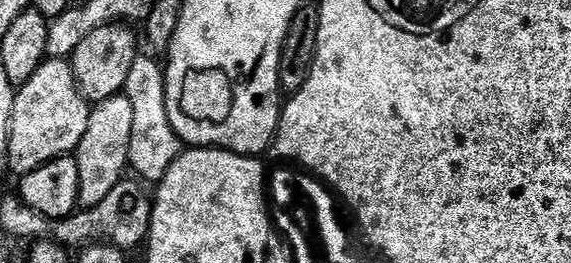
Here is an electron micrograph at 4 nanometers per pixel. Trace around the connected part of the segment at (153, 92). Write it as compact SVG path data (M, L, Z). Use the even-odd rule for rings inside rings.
M140 55L133 62L128 73L123 94L132 104L132 132L129 142L129 166L141 180L159 183L167 175L168 169L179 158L184 144L174 133L168 121L166 109L166 77L163 66Z

